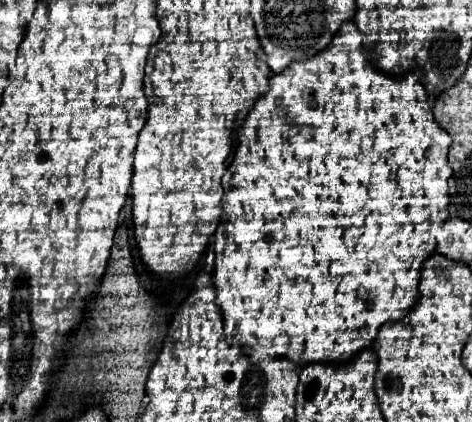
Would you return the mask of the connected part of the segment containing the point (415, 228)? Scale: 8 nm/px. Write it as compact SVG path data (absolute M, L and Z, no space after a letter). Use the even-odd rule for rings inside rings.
M342 22L340 30L332 36L332 42L306 60L294 60L286 70L270 76L270 90L256 98L252 110L244 118L242 128L236 132L238 144L230 164L230 186L224 190L222 220L214 234L214 284L216 302L224 318L224 338L230 346L240 346L246 354L256 358L288 356L294 364L306 362L344 362L358 350L370 348L376 340L378 328L388 320L398 320L414 306L418 296L420 268L424 260L435 252L434 232L436 222L448 216L448 178L452 176L448 164L450 134L434 120L428 92L418 80L418 74L406 72L406 78L384 74L376 70L366 56L364 36L356 22Z

